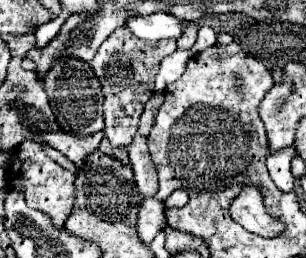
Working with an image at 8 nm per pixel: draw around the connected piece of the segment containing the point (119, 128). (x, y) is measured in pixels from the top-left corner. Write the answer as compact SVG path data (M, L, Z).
M122 26L112 32L102 46L98 48L96 56L92 58L90 66L100 78L104 88L104 118L106 118L106 138L114 148L128 148L132 144L132 136L138 130L138 118L142 114L144 104L154 92L154 78L158 72L158 64L166 54L176 50L176 40L140 40L132 36L132 32Z

